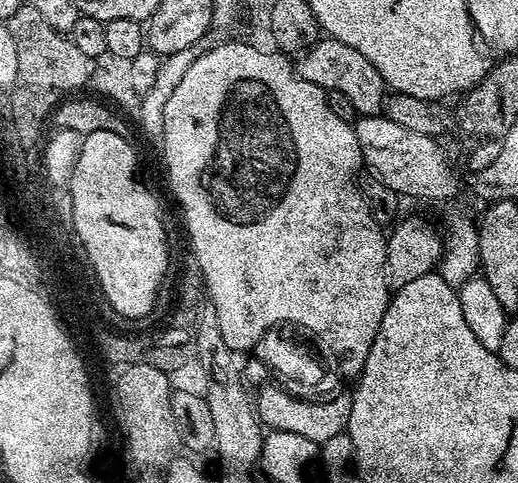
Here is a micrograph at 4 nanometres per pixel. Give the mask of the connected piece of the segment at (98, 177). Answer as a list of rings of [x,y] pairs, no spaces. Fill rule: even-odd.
[[[96,131],[90,135],[84,136],[80,140],[80,151],[77,152],[77,161],[72,168],[70,177],[71,205],[73,206],[74,231],[77,234],[79,243],[85,249],[86,257],[93,268],[93,274],[96,275],[96,283],[101,287],[106,300],[113,308],[114,316],[125,319],[141,319],[144,315],[152,316],[156,305],[156,295],[160,291],[161,283],[167,279],[165,270],[169,267],[169,243],[165,240],[165,223],[161,220],[161,203],[137,180],[137,155],[133,152],[133,147],[128,143],[128,138],[119,133],[110,131]]]

